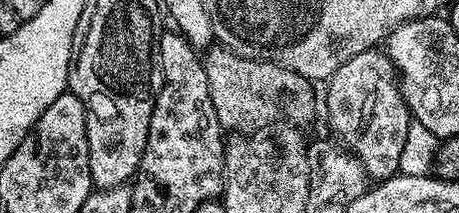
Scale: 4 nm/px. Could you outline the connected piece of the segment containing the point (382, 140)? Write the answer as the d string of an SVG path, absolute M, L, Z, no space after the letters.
M380 48L361 51L360 54L344 62L343 66L329 77L325 88L324 112L327 112L330 118L330 126L336 134L334 136L358 157L368 178L381 182L397 175L401 151L404 150L412 117L399 86L397 68L387 53Z

